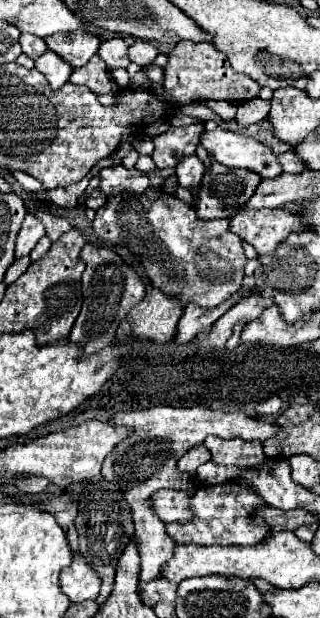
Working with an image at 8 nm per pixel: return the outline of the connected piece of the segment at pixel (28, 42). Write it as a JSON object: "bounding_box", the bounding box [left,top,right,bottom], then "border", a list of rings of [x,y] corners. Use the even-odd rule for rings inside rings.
{"bounding_box":[19,33,47,59],"border":[[[21,33],[19,45],[23,47],[23,53],[27,57],[31,57],[31,59],[37,59],[37,57],[41,57],[47,51],[45,41],[41,37],[35,37],[35,35],[29,35],[29,33]]]}

